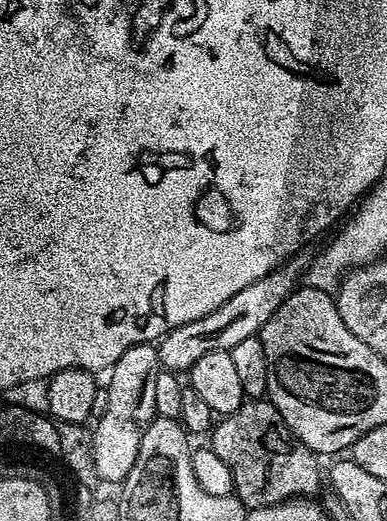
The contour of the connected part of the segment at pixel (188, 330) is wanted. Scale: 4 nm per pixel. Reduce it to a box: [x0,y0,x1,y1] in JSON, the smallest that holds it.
[158,287,258,375]

